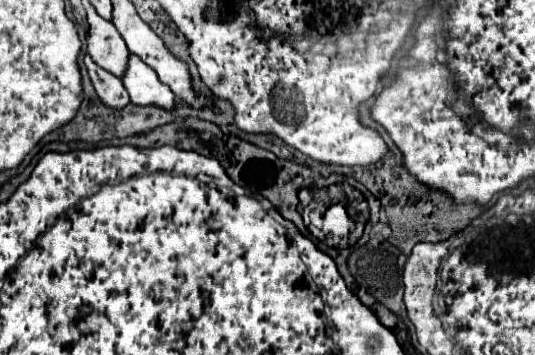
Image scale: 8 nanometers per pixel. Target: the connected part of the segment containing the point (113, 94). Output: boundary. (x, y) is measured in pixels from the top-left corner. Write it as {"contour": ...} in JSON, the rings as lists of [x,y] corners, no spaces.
{"contour":[[[89,54],[83,56],[83,62],[87,66],[89,78],[95,86],[97,96],[111,108],[123,108],[129,104],[129,94],[125,92],[125,86],[121,82],[121,78],[117,78],[115,74],[109,74],[107,70],[103,70],[101,66],[97,66]]]}

